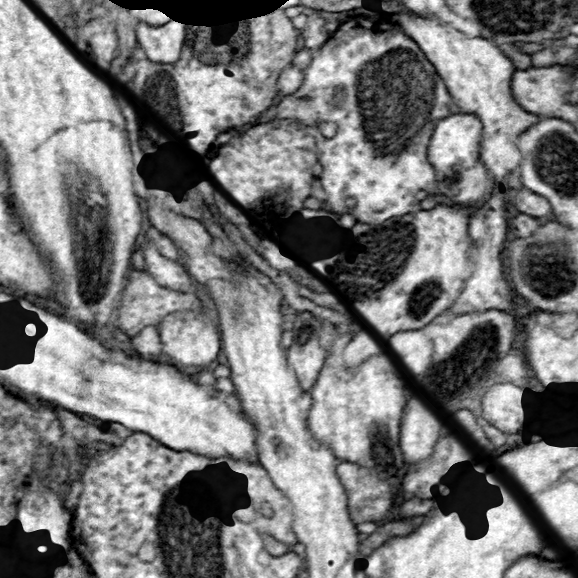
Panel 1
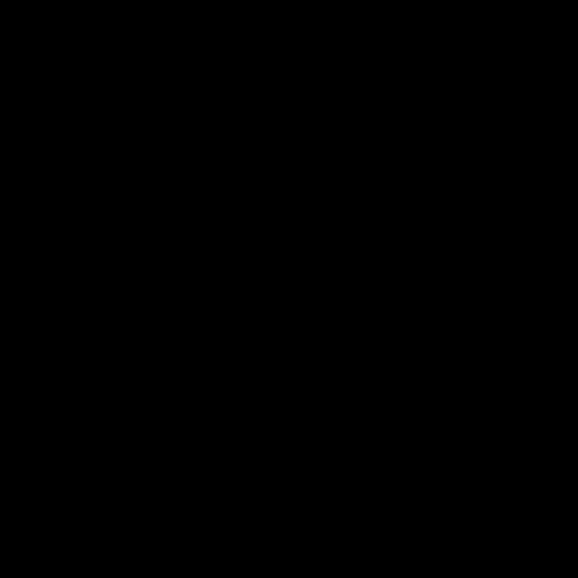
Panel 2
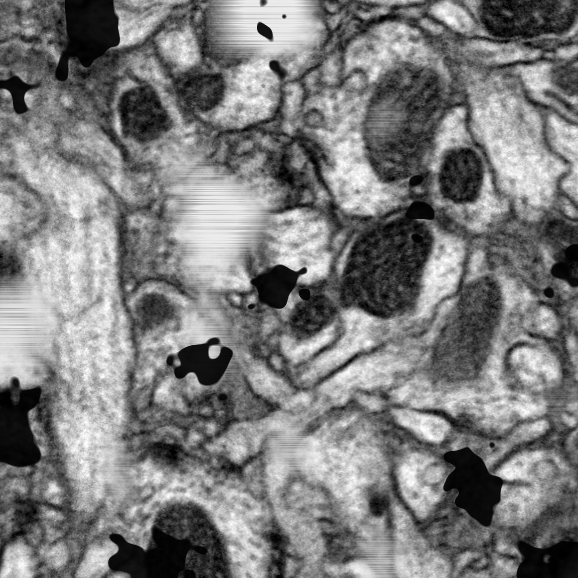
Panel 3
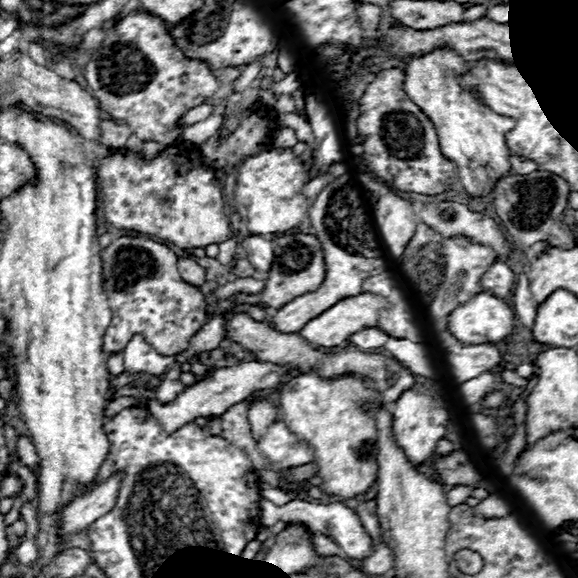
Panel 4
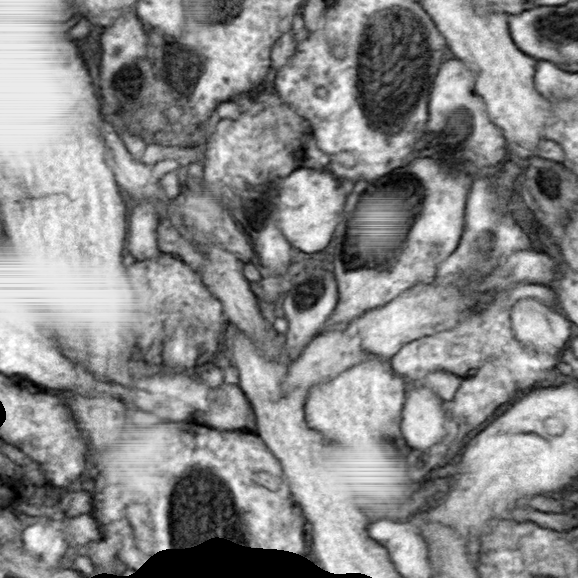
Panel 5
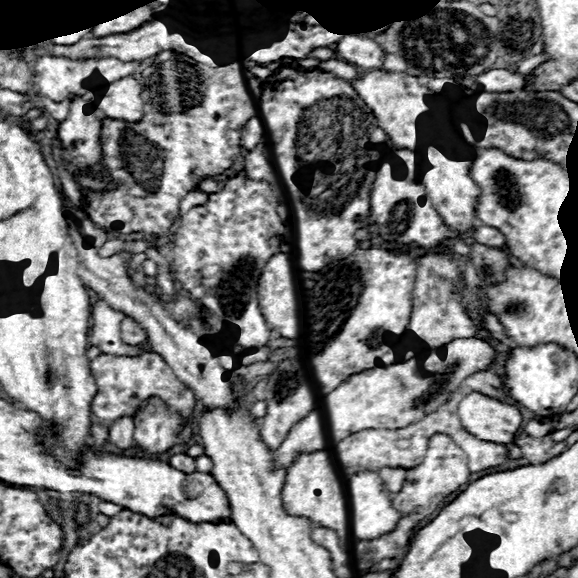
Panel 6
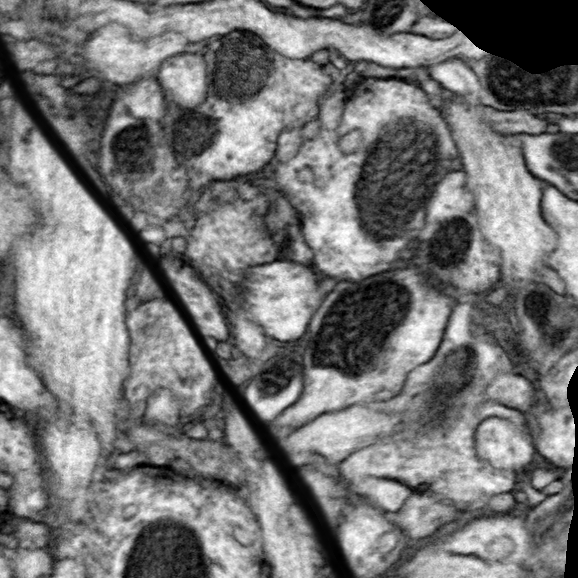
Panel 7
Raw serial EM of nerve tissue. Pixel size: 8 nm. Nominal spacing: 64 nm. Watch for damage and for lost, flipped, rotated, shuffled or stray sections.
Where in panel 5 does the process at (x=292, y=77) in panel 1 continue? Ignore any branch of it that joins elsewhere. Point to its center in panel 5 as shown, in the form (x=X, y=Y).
(x=285, y=47)

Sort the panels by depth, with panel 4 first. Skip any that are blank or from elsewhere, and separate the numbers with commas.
4, 3, 7, 5, 6, 1

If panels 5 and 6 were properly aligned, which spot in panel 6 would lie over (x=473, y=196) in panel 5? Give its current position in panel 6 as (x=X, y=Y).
(x=417, y=285)

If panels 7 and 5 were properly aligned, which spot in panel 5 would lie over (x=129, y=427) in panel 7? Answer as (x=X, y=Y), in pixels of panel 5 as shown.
(x=149, y=384)

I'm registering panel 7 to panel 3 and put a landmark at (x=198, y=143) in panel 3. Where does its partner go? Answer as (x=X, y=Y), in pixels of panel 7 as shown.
(x=183, y=189)

